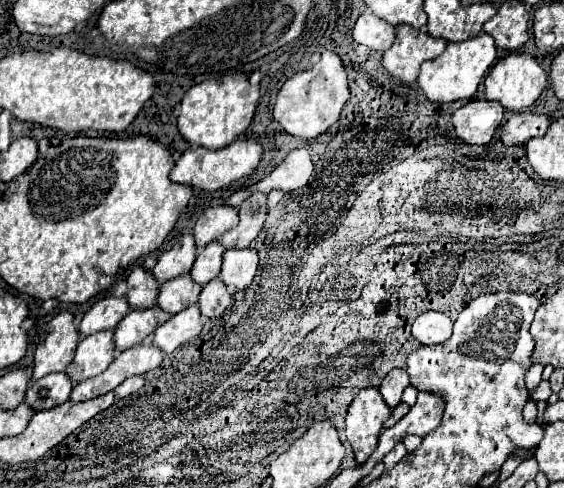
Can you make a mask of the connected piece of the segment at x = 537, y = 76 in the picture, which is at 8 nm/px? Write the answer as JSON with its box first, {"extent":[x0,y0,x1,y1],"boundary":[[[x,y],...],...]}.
{"extent":[485,51,547,111],"boundary":[[[517,51],[517,53],[509,53],[507,57],[499,59],[493,65],[491,73],[485,79],[485,97],[489,101],[501,103],[509,111],[523,111],[539,99],[545,87],[547,87],[547,73],[543,71],[541,63],[533,55]]]}

